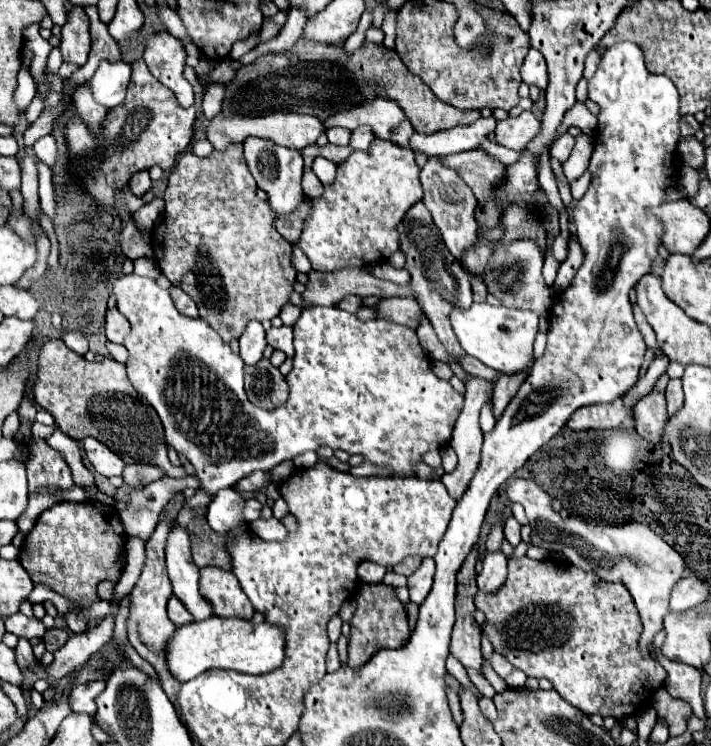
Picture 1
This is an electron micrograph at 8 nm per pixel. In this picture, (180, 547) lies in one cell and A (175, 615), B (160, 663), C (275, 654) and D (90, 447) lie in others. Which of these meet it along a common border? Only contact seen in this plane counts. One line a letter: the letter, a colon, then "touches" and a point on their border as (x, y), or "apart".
A: touches (184, 606)
B: touches (165, 560)
C: touches (204, 619)
D: apart

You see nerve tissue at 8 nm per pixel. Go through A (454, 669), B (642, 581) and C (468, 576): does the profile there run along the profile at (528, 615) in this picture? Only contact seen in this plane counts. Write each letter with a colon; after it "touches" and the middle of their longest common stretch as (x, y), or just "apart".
A: apart
B: touches (628, 592)
C: touches (473, 600)

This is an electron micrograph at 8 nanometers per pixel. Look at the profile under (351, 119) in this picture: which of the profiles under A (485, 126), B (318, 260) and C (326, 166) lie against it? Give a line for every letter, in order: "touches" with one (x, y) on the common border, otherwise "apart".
A: touches (411, 139)
B: touches (393, 143)
C: apart

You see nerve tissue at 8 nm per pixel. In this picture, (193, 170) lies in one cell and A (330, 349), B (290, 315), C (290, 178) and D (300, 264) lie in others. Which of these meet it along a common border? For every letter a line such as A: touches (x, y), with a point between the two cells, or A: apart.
A: touches (213, 330)
B: touches (282, 307)
C: touches (248, 167)
D: touches (292, 261)

